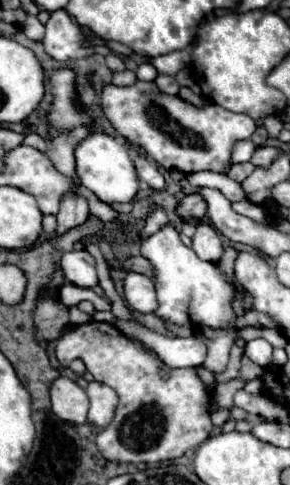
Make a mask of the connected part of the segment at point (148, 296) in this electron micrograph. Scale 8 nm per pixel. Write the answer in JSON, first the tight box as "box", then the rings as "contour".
{"box":[125,272,157,314],"contour":[[[129,272],[125,278],[125,300],[135,312],[141,312],[141,314],[155,312],[157,298],[155,298],[153,280],[139,272]]]}

